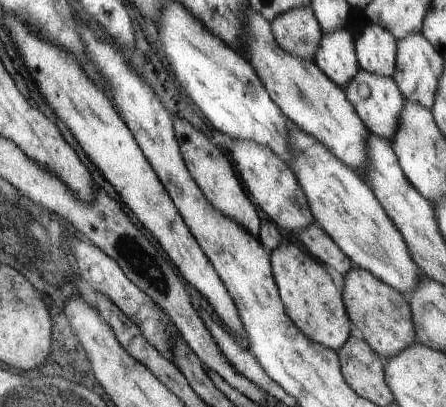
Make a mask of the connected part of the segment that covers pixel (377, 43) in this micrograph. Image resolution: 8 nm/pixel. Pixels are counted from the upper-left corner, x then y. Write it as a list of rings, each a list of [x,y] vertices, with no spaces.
[[[367,21],[354,42],[360,68],[367,72],[392,77],[396,72],[398,40],[385,27]]]

